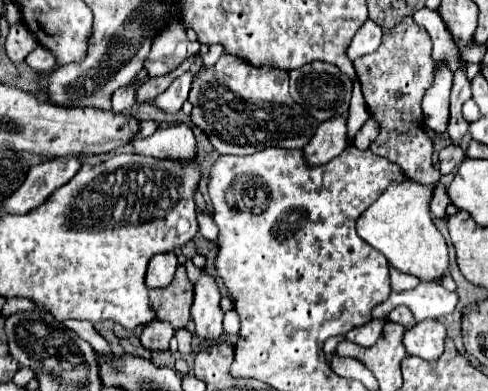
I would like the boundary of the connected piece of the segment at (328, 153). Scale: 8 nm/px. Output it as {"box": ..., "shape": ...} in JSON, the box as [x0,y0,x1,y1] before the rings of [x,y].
{"box":[303,117,347,165],"shape":[[[333,117],[321,123],[311,137],[309,145],[303,147],[303,159],[307,165],[325,165],[335,159],[347,147],[347,119]]]}

